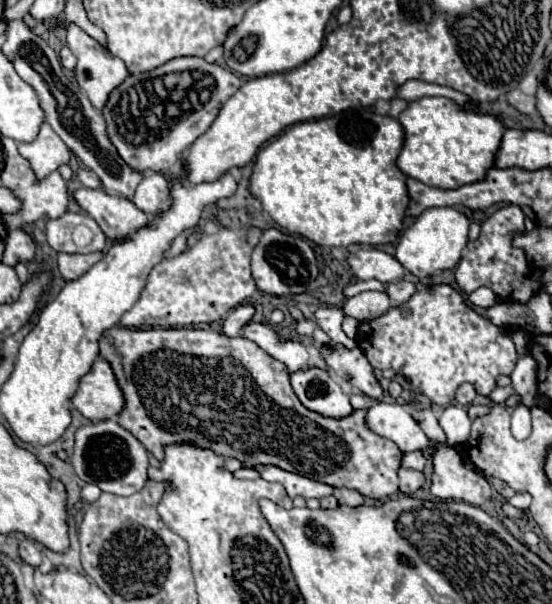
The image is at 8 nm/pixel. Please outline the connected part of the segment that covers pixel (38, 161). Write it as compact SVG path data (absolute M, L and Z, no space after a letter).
M48 123L42 125L36 141L18 143L18 151L22 157L26 157L26 161L30 161L36 181L42 181L46 175L50 175L52 171L58 171L62 165L68 165L72 157L72 151L52 131Z

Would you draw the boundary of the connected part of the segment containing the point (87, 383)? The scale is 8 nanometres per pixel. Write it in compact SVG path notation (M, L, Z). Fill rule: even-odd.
M98 359L92 365L90 373L82 377L78 391L72 397L72 403L90 421L106 421L106 419L112 419L112 417L116 417L124 409L122 389L120 389L120 385L118 385L118 381L114 377L114 371L110 369L110 363L106 359Z

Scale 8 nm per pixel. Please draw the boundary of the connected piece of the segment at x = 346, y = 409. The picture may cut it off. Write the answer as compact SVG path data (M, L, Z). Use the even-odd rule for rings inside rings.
M320 367L300 369L290 375L290 383L298 399L312 411L326 417L346 417L352 413L348 395L340 391L340 385L332 379L330 371Z

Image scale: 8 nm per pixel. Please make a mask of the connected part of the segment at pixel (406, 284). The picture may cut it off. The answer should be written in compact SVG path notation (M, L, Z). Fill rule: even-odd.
M394 281L394 283L390 283L388 285L388 297L392 299L392 303L394 305L402 305L402 303L406 303L414 293L418 291L418 287L414 285L414 283L410 283L410 281Z

